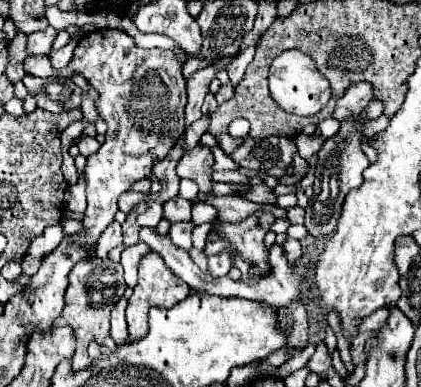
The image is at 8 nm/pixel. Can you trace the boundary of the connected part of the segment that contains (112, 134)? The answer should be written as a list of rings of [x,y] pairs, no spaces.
[[[95,30],[79,40],[75,56],[63,70],[53,68],[49,56],[27,56],[23,68],[27,74],[41,78],[71,78],[71,74],[81,74],[99,94],[97,112],[107,122],[107,142],[97,154],[87,158],[87,210],[83,216],[87,230],[83,234],[73,234],[79,244],[95,244],[119,210],[117,198],[129,190],[135,180],[151,176],[153,162],[165,158],[169,148],[183,134],[183,110],[187,104],[187,80],[181,72],[183,66],[171,50],[145,50],[135,46],[127,32]]]

